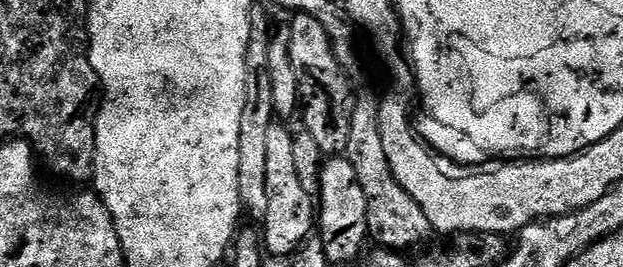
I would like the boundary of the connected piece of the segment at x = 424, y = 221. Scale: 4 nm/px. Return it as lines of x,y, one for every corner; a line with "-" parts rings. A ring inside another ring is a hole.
367,92
358,97
355,101
355,109
351,115
351,127
346,129
347,136
346,155
353,162
357,170
357,176
361,178
361,190
365,190
365,202
369,206
367,215
367,231
372,241
376,240
376,245
382,246
387,250
407,250
414,244
419,244
422,240
427,240
433,236
431,222
425,210
421,210
419,203
414,200
410,194
401,187
393,170
389,166
389,154
385,154
384,143
381,138
381,120
375,120
375,107
380,104
380,97
374,96
373,93

